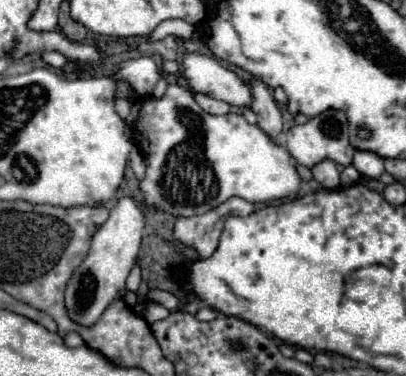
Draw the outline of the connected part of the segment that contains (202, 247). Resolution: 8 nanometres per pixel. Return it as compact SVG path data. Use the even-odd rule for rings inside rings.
M229 198L221 206L197 216L197 218L177 218L173 226L175 238L187 246L193 248L199 258L209 258L219 246L219 236L223 232L223 222L227 216L249 216L253 214L255 206L243 198Z

